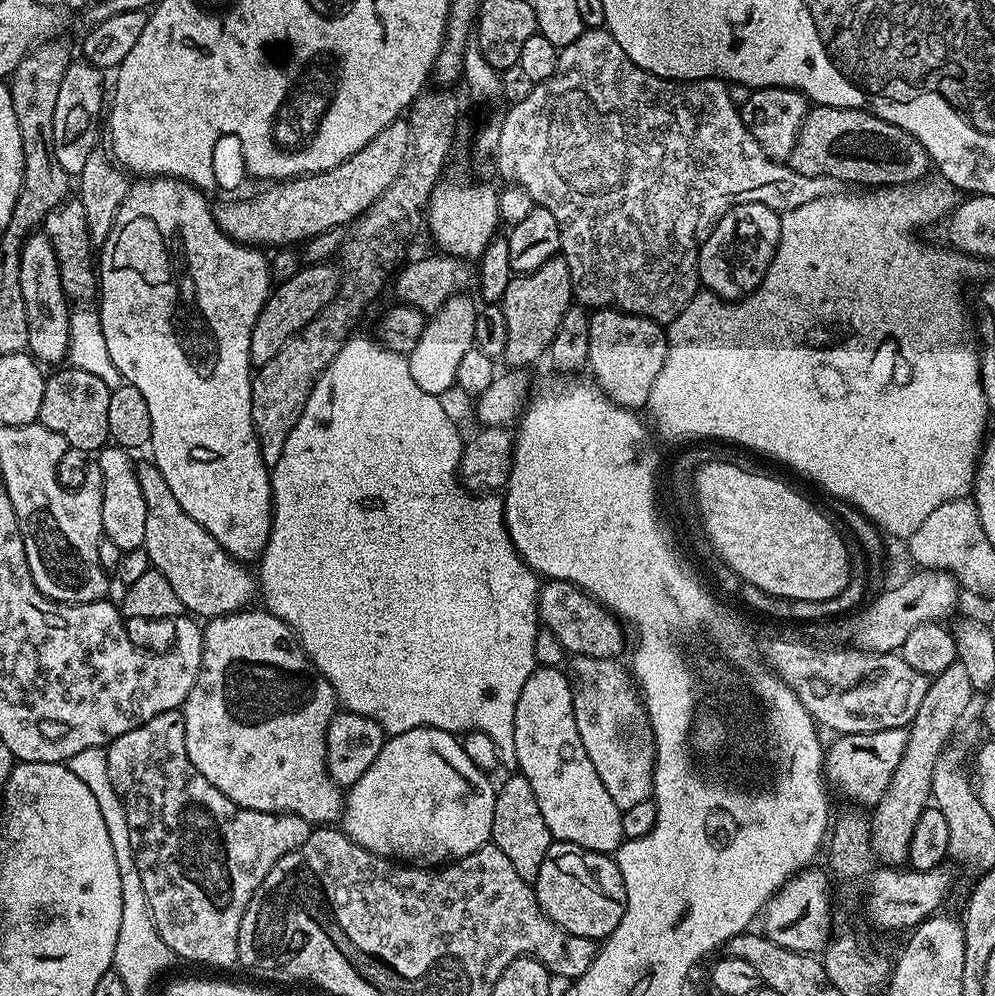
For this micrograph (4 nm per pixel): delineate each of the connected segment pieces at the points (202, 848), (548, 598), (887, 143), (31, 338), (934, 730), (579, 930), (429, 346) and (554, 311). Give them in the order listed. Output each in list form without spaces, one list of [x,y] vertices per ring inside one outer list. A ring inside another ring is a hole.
[[[180,710],[158,714],[154,718],[150,718],[150,722],[146,722],[134,730],[126,730],[126,734],[114,738],[106,748],[106,770],[110,774],[110,786],[114,786],[114,794],[118,794],[118,798],[122,802],[122,810],[126,810],[126,826],[130,826],[130,846],[138,866],[138,878],[142,878],[142,890],[146,890],[146,902],[150,906],[152,921],[162,942],[166,942],[166,946],[170,946],[173,957],[180,959],[181,956],[182,959],[189,960],[192,964],[205,964],[208,968],[228,968],[231,964],[235,965],[238,961],[238,926],[242,922],[242,914],[246,910],[254,890],[258,890],[258,886],[262,886],[262,878],[266,878],[266,874],[270,874],[270,870],[274,866],[274,862],[278,862],[278,858],[290,854],[290,850],[294,850],[298,846],[302,846],[302,842],[306,842],[306,838],[312,833],[313,825],[289,812],[259,812],[238,806],[230,798],[226,798],[226,794],[222,794],[222,790],[218,790],[218,786],[206,782],[206,778],[202,778],[202,774],[198,774],[194,762],[190,762],[190,758],[186,754],[184,713]]]
[[[548,580],[541,583],[536,614],[543,627],[552,632],[554,638],[558,638],[565,653],[572,656],[611,660],[619,657],[619,652],[624,648],[625,629],[621,621],[617,620],[608,609],[596,603],[577,584],[568,584],[564,580]]]
[[[825,104],[809,107],[786,163],[798,174],[838,178],[844,186],[912,184],[923,181],[930,172],[930,161],[922,142],[906,134],[906,130],[878,118],[873,112]]]
[[[37,230],[24,240],[20,255],[20,285],[22,302],[26,302],[27,351],[41,365],[59,365],[68,354],[68,318],[70,301],[62,290],[62,278],[58,274],[58,258],[50,238]]]
[[[958,662],[946,666],[946,670],[931,677],[926,695],[918,705],[918,714],[914,714],[907,727],[908,741],[902,762],[898,762],[894,778],[890,778],[886,790],[870,812],[872,854],[879,863],[881,860],[881,865],[900,866],[907,861],[910,834],[914,834],[918,818],[932,800],[932,775],[936,760],[940,751],[949,745],[953,737],[952,731],[959,726],[960,719],[967,714],[972,696],[974,697],[974,689],[970,686],[970,677],[966,675],[966,666]]]
[[[553,842],[546,850],[534,887],[536,901],[544,915],[570,934],[600,942],[616,929],[618,922],[622,922],[626,890],[611,855],[591,852],[577,844]]]
[[[457,294],[431,313],[425,319],[422,338],[418,338],[418,346],[407,353],[410,366],[410,378],[426,390],[426,394],[440,396],[449,387],[455,385],[458,362],[462,362],[462,354],[470,350],[476,343],[476,313],[477,305],[472,305],[468,294]]]
[[[558,254],[550,258],[550,262],[542,262],[542,266],[533,272],[513,275],[502,299],[506,330],[503,363],[520,370],[523,364],[538,359],[543,352],[545,355],[551,349],[554,334],[558,334],[562,314],[566,314],[573,302],[570,266],[566,266],[563,255]]]

